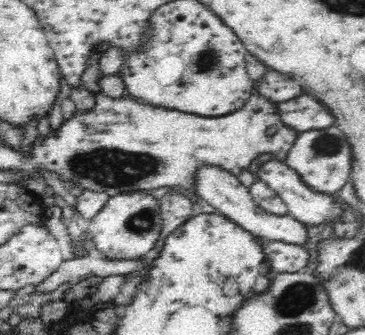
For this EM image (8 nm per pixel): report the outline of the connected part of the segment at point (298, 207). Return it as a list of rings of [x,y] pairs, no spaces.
[[[273,158],[258,163],[256,178],[266,183],[286,203],[290,216],[305,223],[321,223],[339,213],[329,195],[318,194],[301,181],[284,160]]]

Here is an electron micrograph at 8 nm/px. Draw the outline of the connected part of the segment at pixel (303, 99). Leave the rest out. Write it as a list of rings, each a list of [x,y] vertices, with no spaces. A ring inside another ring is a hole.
[[[300,94],[292,100],[281,100],[276,104],[276,114],[291,131],[296,133],[325,129],[331,127],[334,122],[328,110],[308,94]]]

